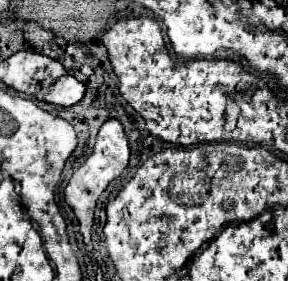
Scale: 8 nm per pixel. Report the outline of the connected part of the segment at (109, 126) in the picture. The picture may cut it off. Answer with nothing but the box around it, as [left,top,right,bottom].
[65,118,129,257]

